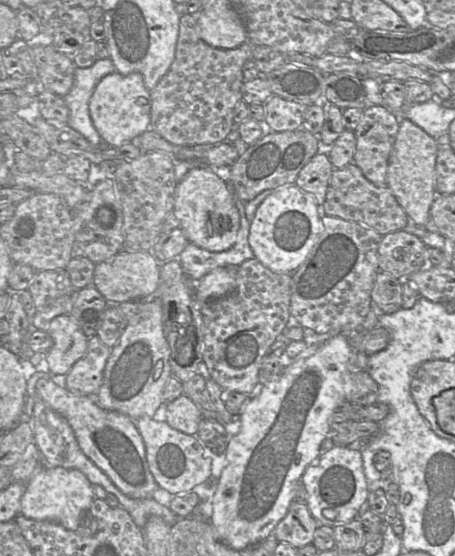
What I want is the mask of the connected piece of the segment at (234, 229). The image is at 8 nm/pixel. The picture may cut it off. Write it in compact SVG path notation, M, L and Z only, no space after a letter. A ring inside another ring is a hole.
M193 168L186 173L176 186L172 211L189 243L209 252L223 252L234 245L239 230L239 214L233 190L211 169Z

